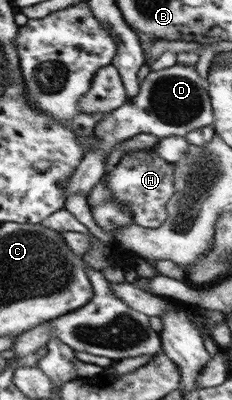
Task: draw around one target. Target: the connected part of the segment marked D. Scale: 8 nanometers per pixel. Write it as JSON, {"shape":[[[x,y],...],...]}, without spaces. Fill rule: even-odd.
{"shape":[[[176,63],[159,71],[151,71],[143,82],[140,82],[137,96],[128,99],[113,112],[104,113],[99,124],[95,126],[95,137],[98,140],[95,142],[96,147],[84,155],[70,179],[62,184],[66,198],[73,193],[82,194],[87,198],[90,190],[105,174],[104,166],[108,154],[129,138],[141,133],[152,134],[159,138],[173,135],[185,137],[189,132],[203,126],[211,126],[214,116],[207,86],[208,82],[199,76],[194,66]]]}

